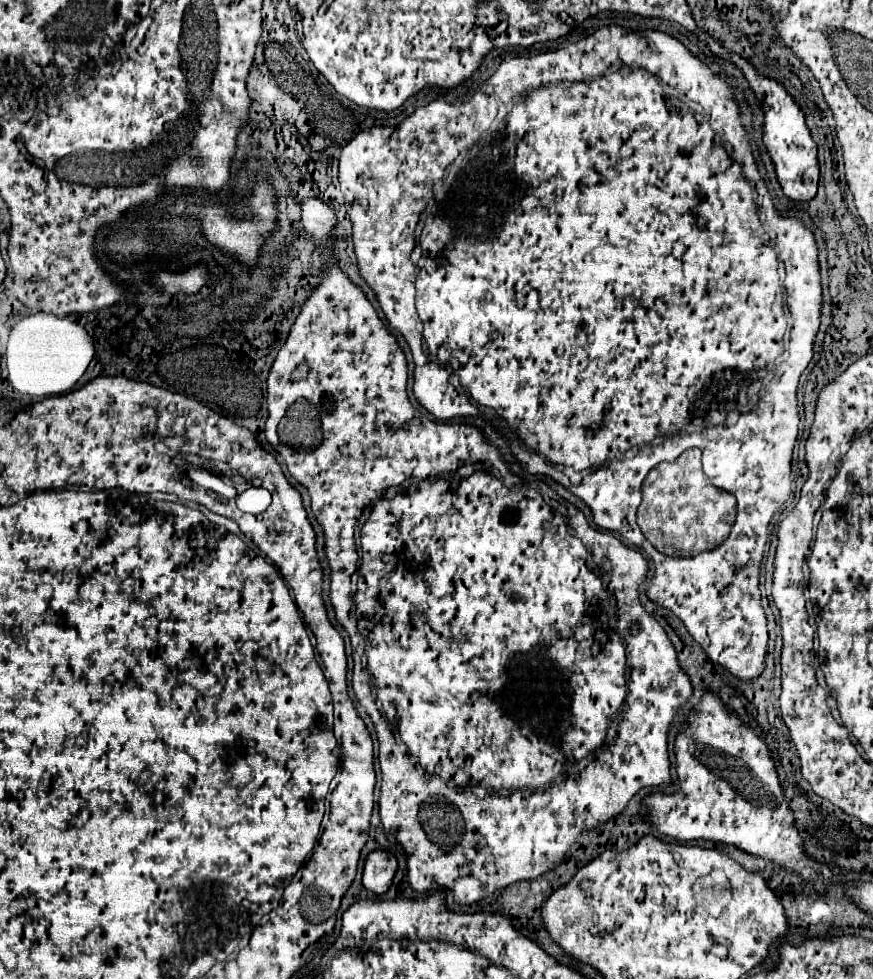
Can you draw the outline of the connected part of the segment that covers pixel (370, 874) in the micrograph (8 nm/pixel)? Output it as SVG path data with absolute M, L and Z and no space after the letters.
M385 851L369 853L363 869L363 887L375 895L387 893L391 887L393 875L397 871L397 859Z

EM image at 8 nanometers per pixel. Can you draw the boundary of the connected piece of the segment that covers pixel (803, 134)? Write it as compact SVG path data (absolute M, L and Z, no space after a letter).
M727 53L727 61L731 61L735 67L739 67L757 99L757 103L763 107L763 145L775 165L775 173L779 179L779 185L783 193L793 201L793 203L807 203L815 197L817 193L817 181L819 181L819 163L817 163L817 145L813 143L809 129L803 119L803 111L799 105L793 101L793 97L787 95L787 91L777 85L775 81L761 77L749 61L745 61L741 55Z

